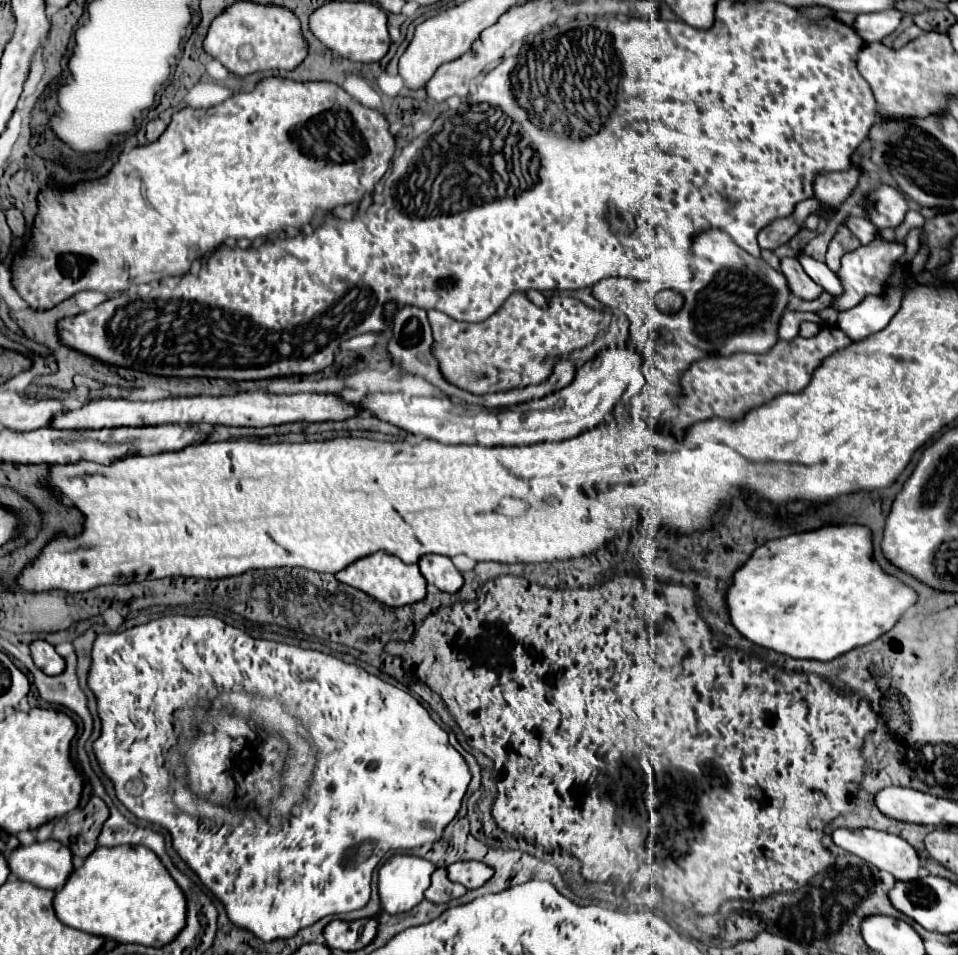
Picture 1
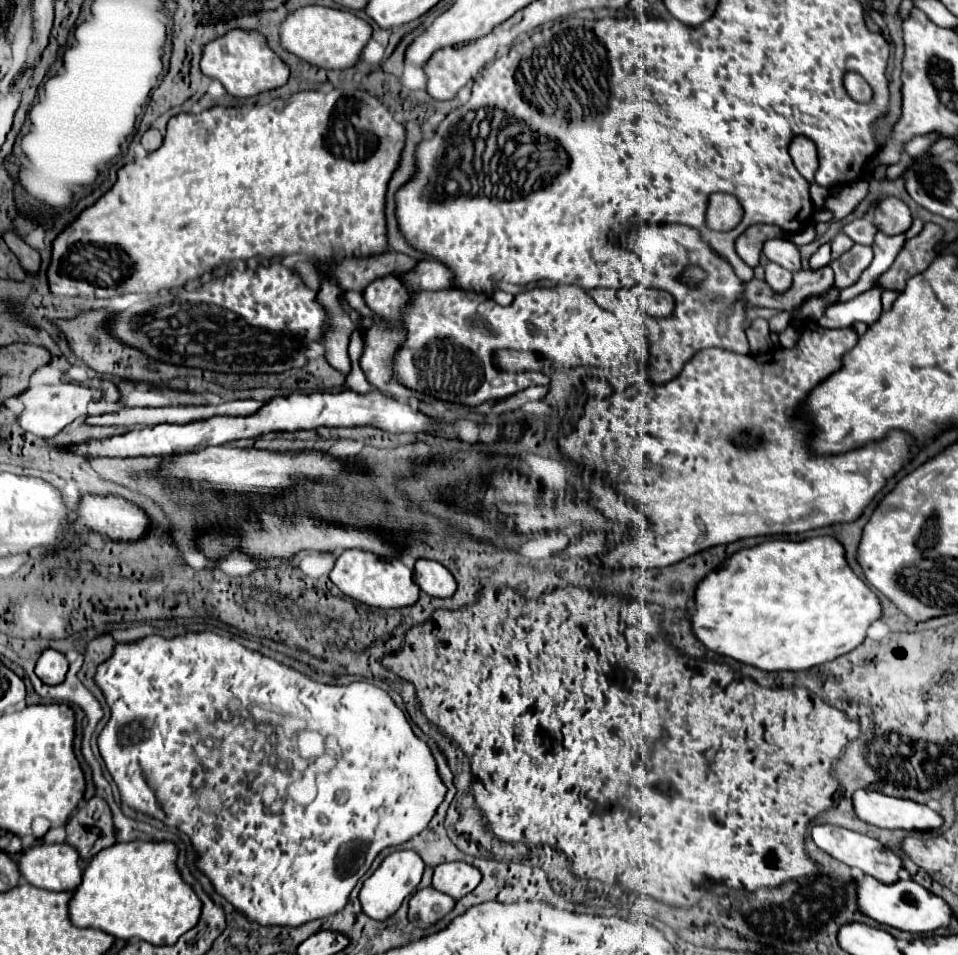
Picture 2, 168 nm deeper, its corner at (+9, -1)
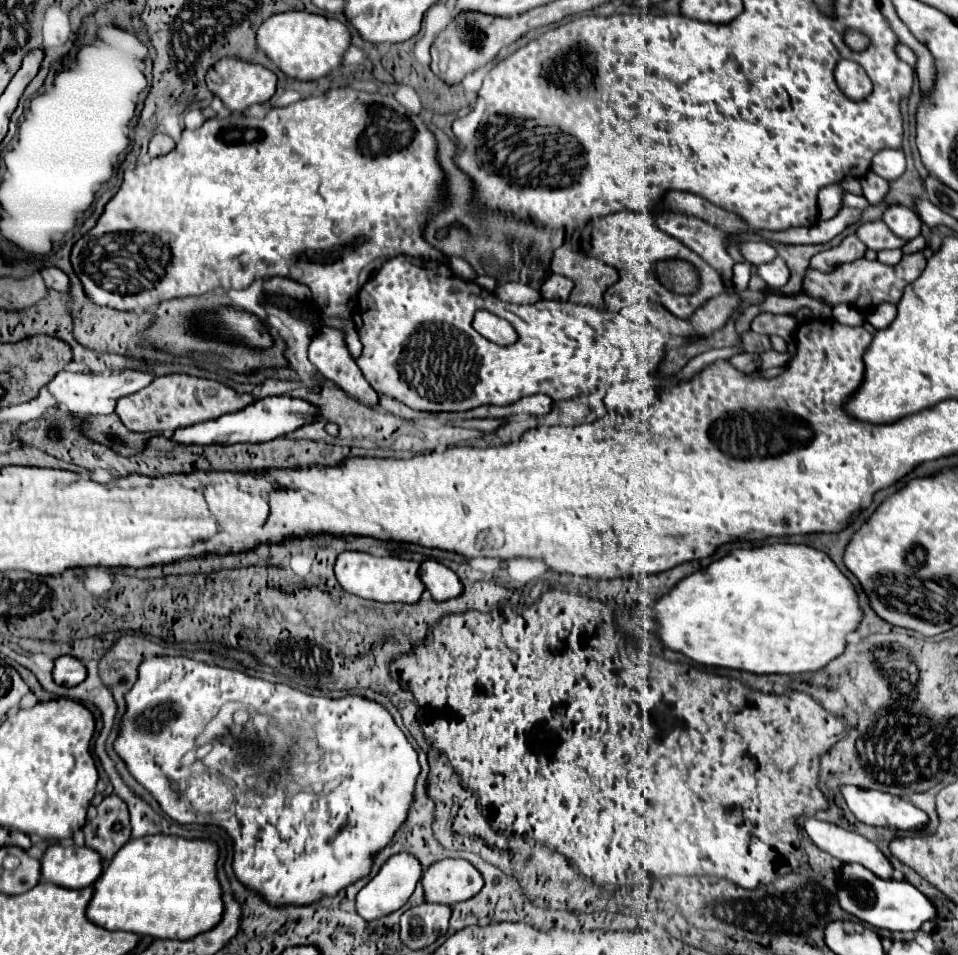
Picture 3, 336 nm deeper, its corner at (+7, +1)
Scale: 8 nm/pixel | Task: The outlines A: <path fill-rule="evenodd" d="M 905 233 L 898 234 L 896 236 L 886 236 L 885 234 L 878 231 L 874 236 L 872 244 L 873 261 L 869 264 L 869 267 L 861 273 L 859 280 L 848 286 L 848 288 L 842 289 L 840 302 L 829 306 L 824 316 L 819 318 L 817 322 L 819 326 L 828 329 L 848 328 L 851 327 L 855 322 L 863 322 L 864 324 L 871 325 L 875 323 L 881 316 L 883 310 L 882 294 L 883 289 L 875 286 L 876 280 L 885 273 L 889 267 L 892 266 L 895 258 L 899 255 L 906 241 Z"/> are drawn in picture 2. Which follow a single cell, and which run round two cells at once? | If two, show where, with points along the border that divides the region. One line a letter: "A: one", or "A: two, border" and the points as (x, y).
A: two, border (875, 286), (862, 291), (850, 299), (840, 301)

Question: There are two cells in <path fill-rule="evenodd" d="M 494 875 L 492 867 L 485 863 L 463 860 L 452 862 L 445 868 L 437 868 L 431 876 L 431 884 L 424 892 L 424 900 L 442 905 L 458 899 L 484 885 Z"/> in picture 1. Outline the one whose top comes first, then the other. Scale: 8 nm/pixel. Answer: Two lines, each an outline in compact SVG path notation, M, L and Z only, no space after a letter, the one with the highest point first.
M473 860L452 862L450 865L445 866L445 868L448 879L463 885L467 891L478 889L494 875L492 867Z
M437 868L431 876L431 884L424 892L424 900L435 903L435 905L447 904L465 895L466 891L463 885L448 879L446 868Z

